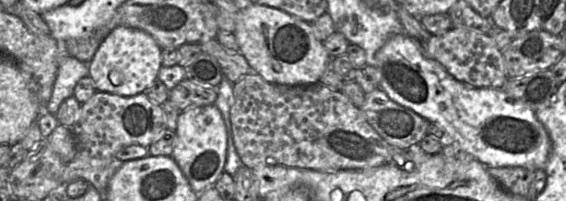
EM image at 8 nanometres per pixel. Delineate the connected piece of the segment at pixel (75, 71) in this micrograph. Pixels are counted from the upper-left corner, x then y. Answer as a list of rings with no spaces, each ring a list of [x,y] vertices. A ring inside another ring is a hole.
[[[70,55],[60,58],[52,95],[44,106],[44,111],[56,114],[60,104],[73,95],[79,79],[88,75],[88,63],[82,62]]]

